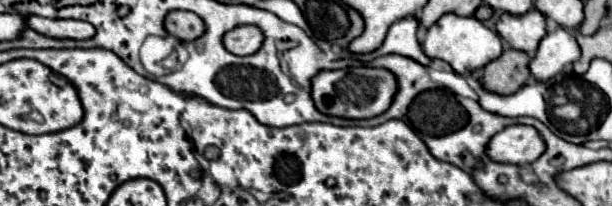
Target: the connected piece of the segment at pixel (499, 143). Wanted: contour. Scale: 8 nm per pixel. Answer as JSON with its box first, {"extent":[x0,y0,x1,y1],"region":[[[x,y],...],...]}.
{"extent":[487,125,545,163],"region":[[[511,125],[495,133],[487,143],[487,155],[497,163],[533,163],[545,151],[543,139],[533,127]]]}

